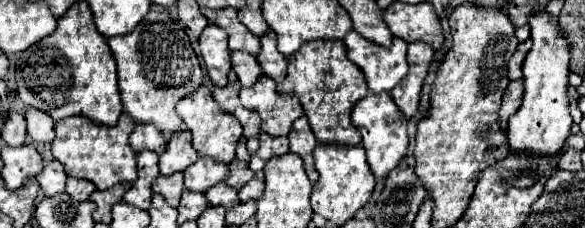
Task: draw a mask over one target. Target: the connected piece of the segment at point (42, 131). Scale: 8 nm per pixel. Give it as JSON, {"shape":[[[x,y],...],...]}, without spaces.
{"shape":[[[26,108],[28,136],[36,144],[50,144],[54,140],[54,120],[46,116],[46,112],[38,112],[38,108]]]}

